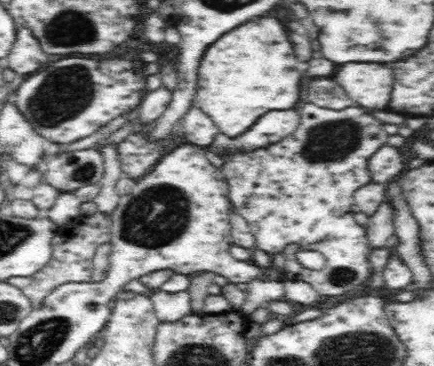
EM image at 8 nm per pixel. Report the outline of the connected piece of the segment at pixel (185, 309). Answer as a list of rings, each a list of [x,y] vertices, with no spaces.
[[[154,289],[149,298],[159,322],[178,321],[182,317],[190,316],[192,310],[192,296],[188,290],[168,293],[161,289]]]

